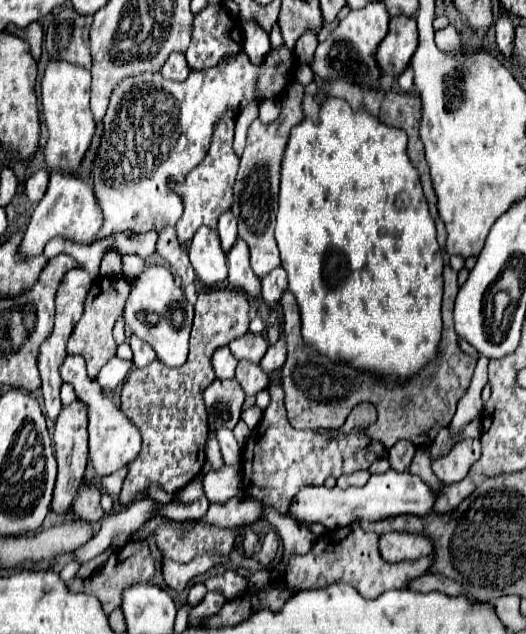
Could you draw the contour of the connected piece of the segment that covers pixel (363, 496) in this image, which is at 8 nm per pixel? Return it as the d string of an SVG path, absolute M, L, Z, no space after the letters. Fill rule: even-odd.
M389 470L385 474L373 474L369 482L361 488L325 488L325 486L307 486L297 492L289 506L289 514L293 514L299 522L319 522L329 530L343 528L353 522L361 520L383 520L399 514L415 514L415 516L425 516L431 512L435 504L437 492L433 492L419 476L411 474L409 470L405 472L395 472Z

